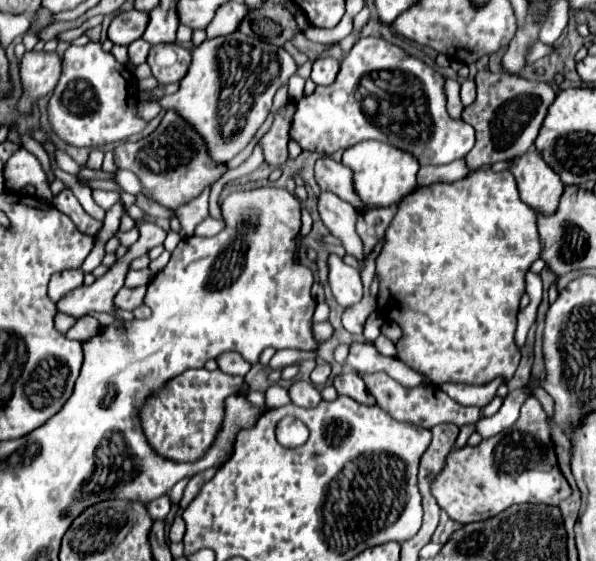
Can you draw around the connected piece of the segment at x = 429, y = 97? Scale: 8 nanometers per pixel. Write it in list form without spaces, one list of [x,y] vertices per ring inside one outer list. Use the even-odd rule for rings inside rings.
[[[362,38],[344,56],[340,72],[330,86],[318,86],[314,94],[298,100],[298,110],[294,114],[290,138],[296,140],[302,150],[320,152],[330,156],[336,150],[346,150],[362,140],[378,140],[410,152],[420,166],[442,166],[458,158],[464,158],[474,146],[474,128],[464,120],[454,120],[446,112],[444,96],[444,76],[426,66],[414,56],[408,56],[402,48],[382,40],[382,38]]]

